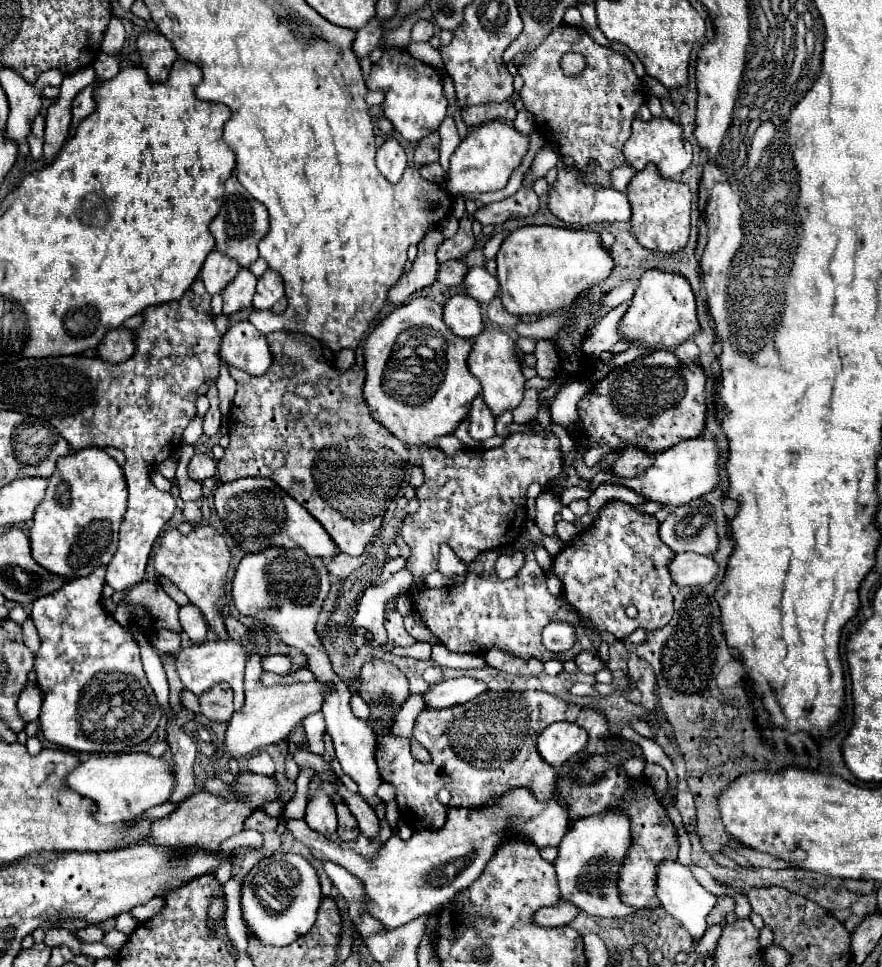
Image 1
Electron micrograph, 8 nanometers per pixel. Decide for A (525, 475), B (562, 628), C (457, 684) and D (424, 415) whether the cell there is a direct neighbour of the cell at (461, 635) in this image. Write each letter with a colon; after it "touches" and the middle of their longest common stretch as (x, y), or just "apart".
A: touches (483, 552)
B: touches (560, 651)
C: apart
D: apart

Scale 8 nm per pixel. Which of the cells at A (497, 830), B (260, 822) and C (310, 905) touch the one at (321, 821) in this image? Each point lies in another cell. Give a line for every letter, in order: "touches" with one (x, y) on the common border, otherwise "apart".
A: touches (316, 831)
B: apart
C: apart

